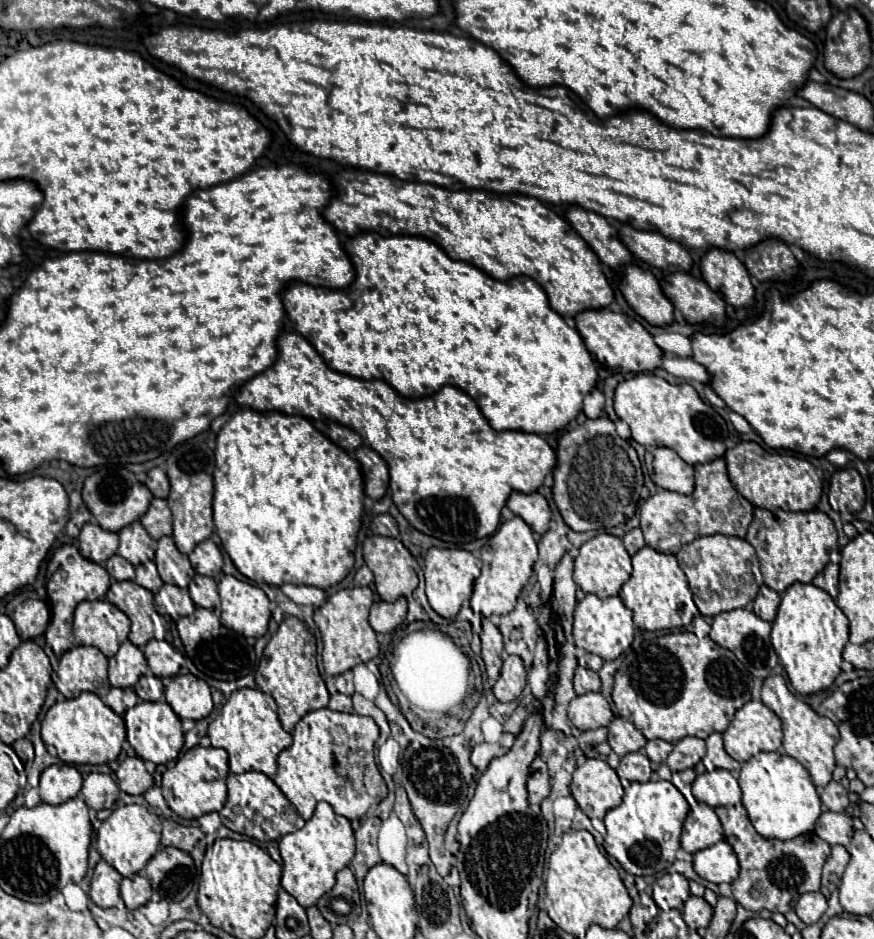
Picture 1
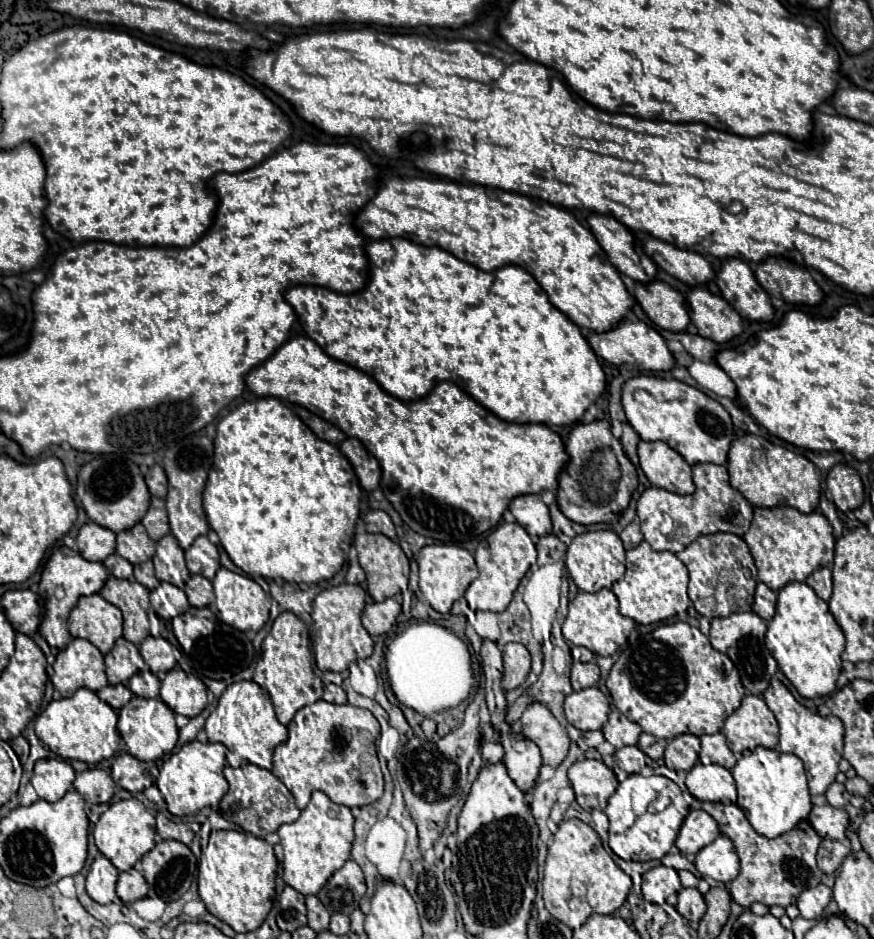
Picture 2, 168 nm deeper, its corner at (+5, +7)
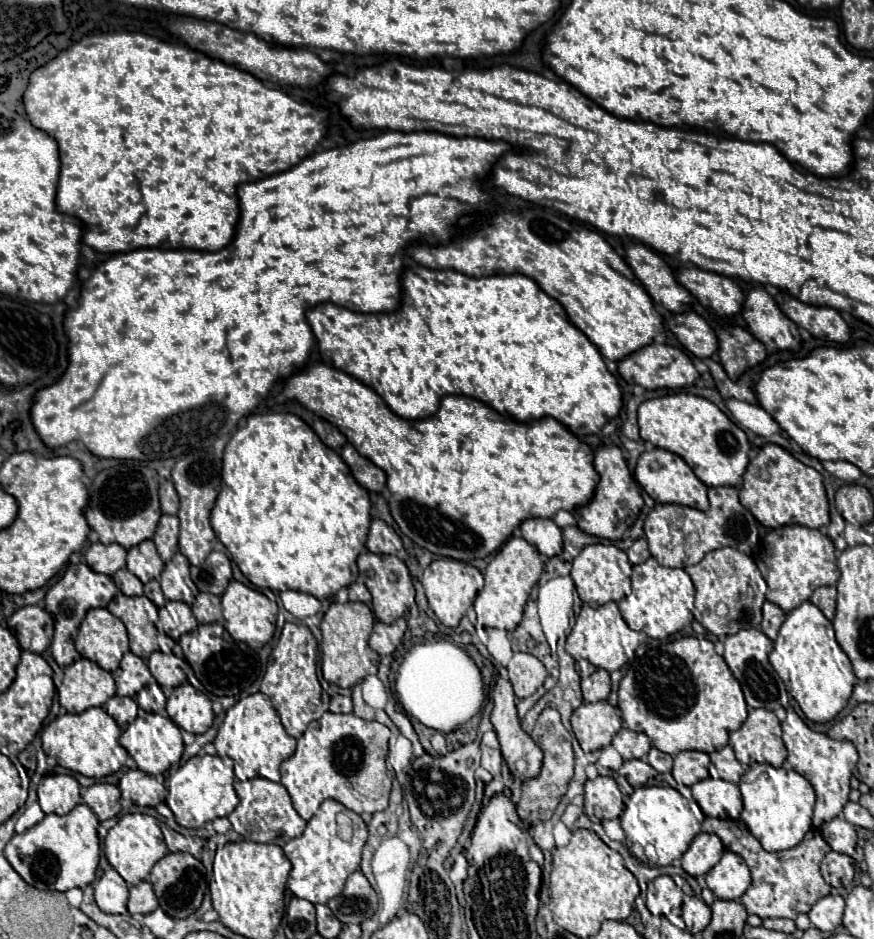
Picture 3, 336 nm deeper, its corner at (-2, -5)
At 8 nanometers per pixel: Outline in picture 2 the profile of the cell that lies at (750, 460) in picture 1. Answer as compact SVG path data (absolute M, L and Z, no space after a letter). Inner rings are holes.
M745 434L737 438L729 448L729 482L739 490L751 506L773 508L773 506L791 506L803 514L809 514L819 504L819 478L813 462L805 456L795 454L779 444L769 442L763 436Z

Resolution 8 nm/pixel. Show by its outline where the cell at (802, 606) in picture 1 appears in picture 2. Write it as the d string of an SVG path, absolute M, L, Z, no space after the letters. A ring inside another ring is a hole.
M789 582L779 590L777 612L767 626L765 646L795 690L803 698L829 696L837 688L837 678L841 674L841 652L845 648L845 636L831 616L827 602L823 602L807 584Z

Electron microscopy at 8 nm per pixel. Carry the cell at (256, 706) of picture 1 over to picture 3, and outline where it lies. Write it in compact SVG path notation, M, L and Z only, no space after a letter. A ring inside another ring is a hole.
M258 692L236 702L226 712L224 722L218 728L214 746L218 750L218 756L228 756L234 760L234 774L238 780L250 780L260 776L272 782L280 782L280 764L294 754L296 740L286 734L270 698Z

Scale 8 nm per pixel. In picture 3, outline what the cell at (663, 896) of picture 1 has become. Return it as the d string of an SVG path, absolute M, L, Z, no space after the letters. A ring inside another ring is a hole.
M660 876L648 884L646 906L654 916L668 916L672 910L680 908L684 902L684 892L674 884L670 876Z

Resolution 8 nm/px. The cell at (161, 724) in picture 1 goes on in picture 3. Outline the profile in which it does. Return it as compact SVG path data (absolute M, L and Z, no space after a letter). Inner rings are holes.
M140 710L138 718L126 726L126 730L120 736L120 744L136 760L138 768L152 776L166 772L172 764L178 764L184 750L180 728L168 716L160 716L160 714L144 712L144 710Z

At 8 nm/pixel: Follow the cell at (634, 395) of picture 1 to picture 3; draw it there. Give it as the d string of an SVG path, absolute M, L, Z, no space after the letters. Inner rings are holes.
M686 392L646 400L638 408L638 426L642 440L678 454L706 486L742 486L742 474L748 466L748 438L710 400Z

